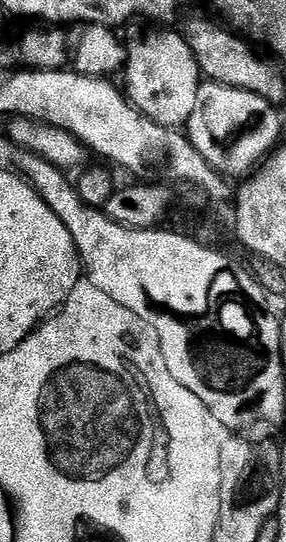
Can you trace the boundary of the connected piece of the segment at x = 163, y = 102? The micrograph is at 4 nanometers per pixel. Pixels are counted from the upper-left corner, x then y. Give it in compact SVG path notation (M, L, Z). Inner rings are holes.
M154 28L143 36L135 37L126 45L126 65L123 69L125 76L125 93L130 104L139 109L144 116L149 117L156 124L165 128L184 127L195 108L195 100L203 77L198 70L194 55L191 54L190 46L182 33L171 31L171 28Z

